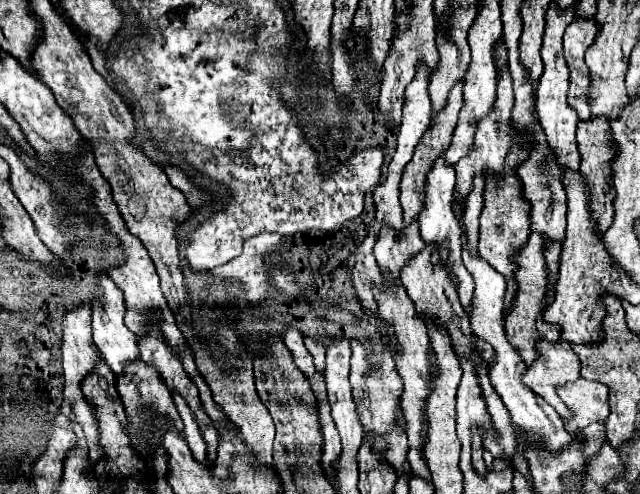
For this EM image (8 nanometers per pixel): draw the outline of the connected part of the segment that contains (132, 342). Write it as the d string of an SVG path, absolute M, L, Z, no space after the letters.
M100 275L98 277L98 285L102 289L102 295L94 301L94 307L92 307L92 315L94 315L94 323L92 323L92 329L94 329L94 343L98 345L106 365L112 369L112 373L116 377L124 375L124 367L128 363L134 363L140 359L140 349L138 349L138 337L124 325L124 301L120 297L120 289L116 289L114 281L106 275Z

